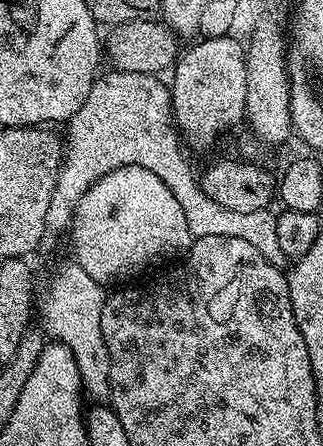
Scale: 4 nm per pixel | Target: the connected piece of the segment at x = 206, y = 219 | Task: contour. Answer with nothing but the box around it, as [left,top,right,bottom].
[43,69,278,262]

